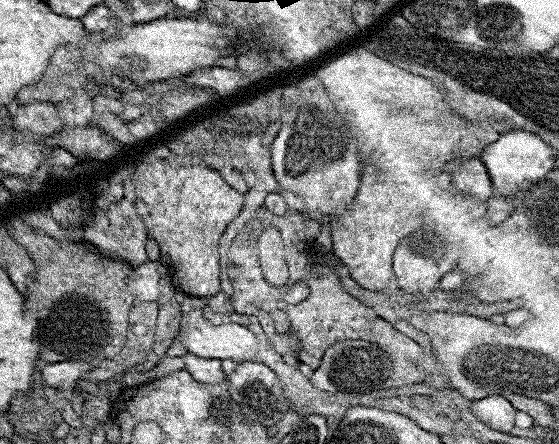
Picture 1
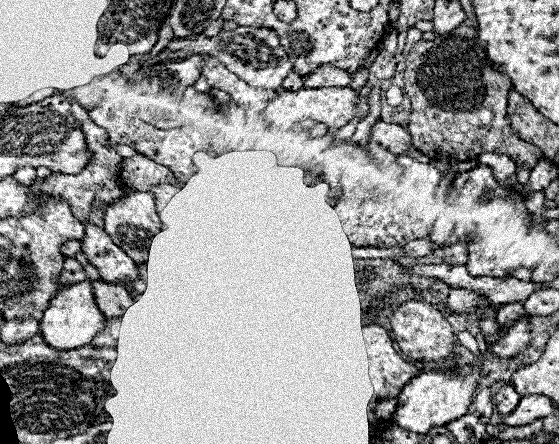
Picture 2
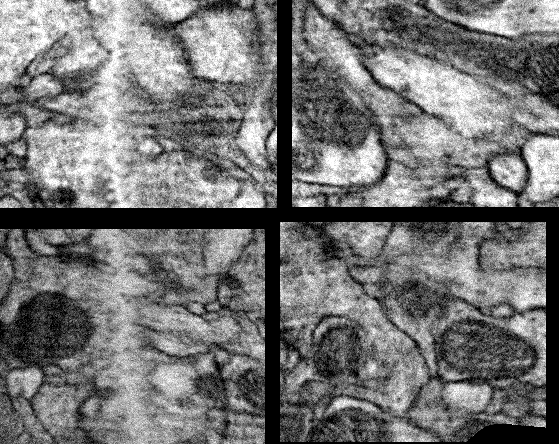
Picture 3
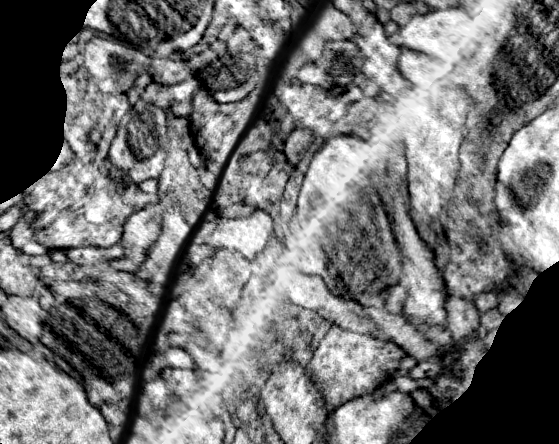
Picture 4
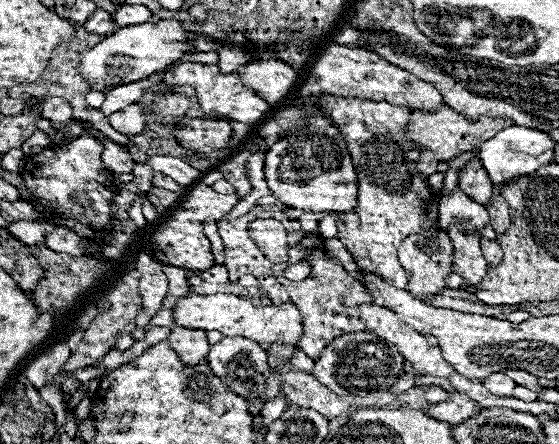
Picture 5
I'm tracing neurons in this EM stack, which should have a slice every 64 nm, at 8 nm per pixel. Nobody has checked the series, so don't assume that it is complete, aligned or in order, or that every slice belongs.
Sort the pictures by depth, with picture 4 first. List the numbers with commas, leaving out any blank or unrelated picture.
4, 3, 2, 1, 5

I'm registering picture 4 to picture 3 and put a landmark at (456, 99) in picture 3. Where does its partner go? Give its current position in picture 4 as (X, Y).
(432, 141)

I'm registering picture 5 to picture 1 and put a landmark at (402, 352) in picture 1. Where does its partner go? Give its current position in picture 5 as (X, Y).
(409, 345)

